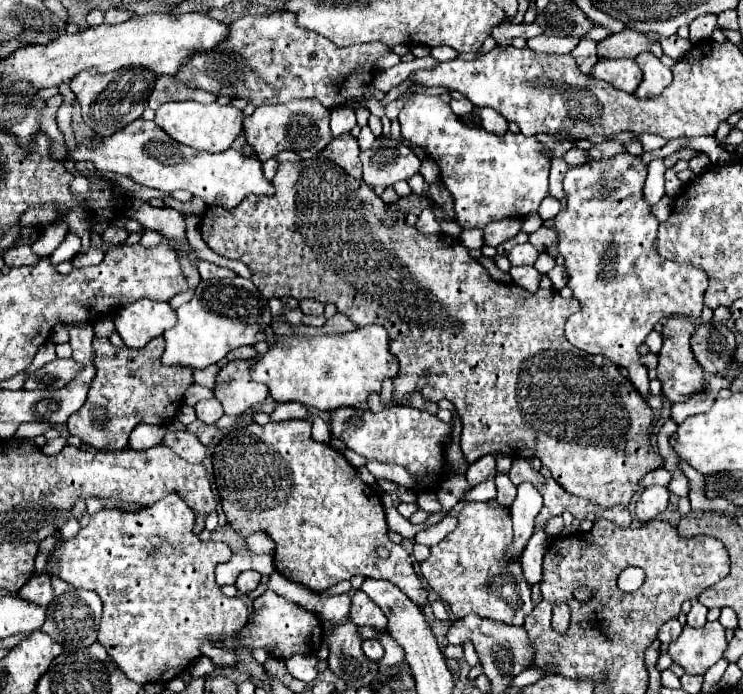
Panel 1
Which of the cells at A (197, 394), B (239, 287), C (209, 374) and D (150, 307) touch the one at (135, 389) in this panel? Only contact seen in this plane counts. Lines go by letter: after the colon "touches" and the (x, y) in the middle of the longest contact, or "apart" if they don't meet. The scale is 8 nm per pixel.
A: touches (184, 393)
B: touches (170, 364)
C: touches (192, 375)
D: touches (143, 345)

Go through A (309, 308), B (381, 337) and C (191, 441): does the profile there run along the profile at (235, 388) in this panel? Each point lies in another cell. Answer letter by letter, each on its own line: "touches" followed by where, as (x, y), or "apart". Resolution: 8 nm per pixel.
A: apart
B: touches (258, 381)
C: apart

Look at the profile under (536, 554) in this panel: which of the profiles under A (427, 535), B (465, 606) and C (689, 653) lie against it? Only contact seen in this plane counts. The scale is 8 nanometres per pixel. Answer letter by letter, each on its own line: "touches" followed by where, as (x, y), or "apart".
A: apart
B: touches (522, 574)
C: apart

